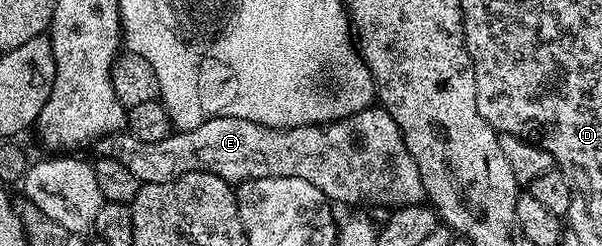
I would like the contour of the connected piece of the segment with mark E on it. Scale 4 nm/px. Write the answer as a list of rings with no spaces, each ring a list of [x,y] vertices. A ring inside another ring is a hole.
[[[381,106],[366,108],[343,120],[333,120],[330,124],[310,124],[296,128],[270,128],[245,118],[214,116],[212,120],[203,120],[201,126],[193,130],[172,131],[171,136],[161,142],[141,142],[120,130],[96,140],[93,151],[96,157],[120,160],[144,184],[169,182],[173,178],[181,178],[186,172],[208,172],[217,174],[217,178],[232,186],[238,186],[245,180],[302,178],[317,186],[317,190],[321,190],[321,194],[325,194],[336,205],[355,204],[358,200],[371,200],[374,196],[390,206],[422,204],[425,200],[421,174],[417,170],[417,162],[413,162],[405,146],[403,132]]]

